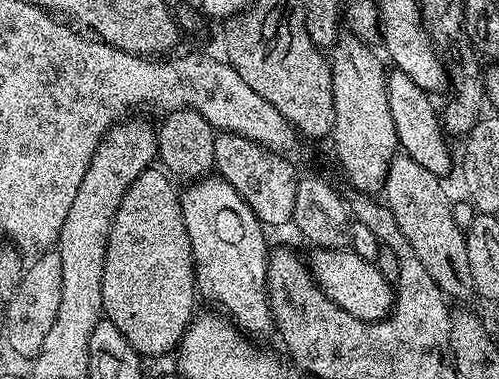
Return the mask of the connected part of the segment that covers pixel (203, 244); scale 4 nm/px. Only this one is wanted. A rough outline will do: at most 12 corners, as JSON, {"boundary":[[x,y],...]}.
{"boundary":[[217,174],[181,192],[199,296],[273,328],[267,228]]}

